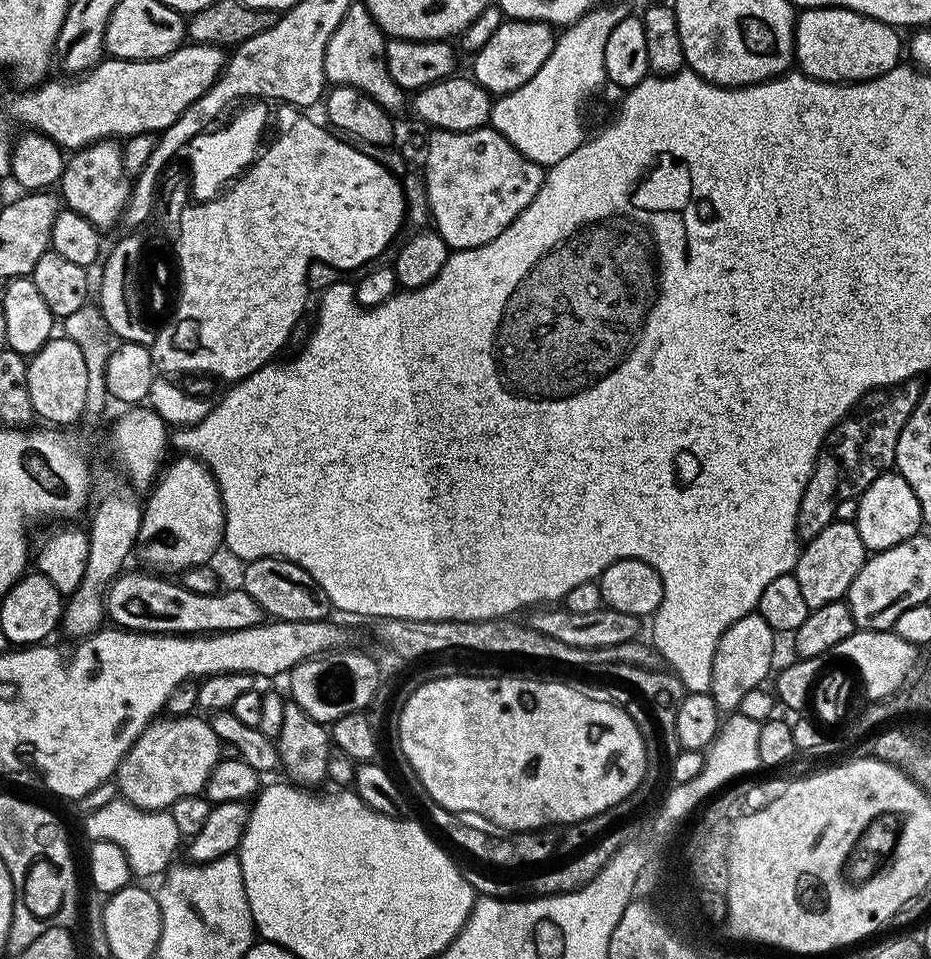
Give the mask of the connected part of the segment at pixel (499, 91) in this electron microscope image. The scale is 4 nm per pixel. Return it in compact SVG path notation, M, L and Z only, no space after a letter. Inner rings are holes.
M535 18L503 22L490 40L475 53L476 61L472 64L471 75L476 83L481 84L493 97L505 96L518 90L537 74L554 50L557 37L553 25L543 24Z

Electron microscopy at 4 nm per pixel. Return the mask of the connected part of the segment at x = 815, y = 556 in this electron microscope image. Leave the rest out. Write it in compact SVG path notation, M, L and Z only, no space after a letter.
M836 520L814 539L807 541L799 549L794 575L798 586L802 586L802 598L811 610L821 608L835 600L844 600L850 590L850 582L862 570L866 559L866 549L862 538L858 538L855 523Z

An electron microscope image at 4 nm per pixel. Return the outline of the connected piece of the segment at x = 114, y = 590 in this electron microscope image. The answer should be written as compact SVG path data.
M128 570L112 581L105 596L105 611L117 627L152 635L201 635L237 632L265 621L266 613L242 588L218 590L210 595L198 594L183 583L174 583L170 581L173 579L150 574Z

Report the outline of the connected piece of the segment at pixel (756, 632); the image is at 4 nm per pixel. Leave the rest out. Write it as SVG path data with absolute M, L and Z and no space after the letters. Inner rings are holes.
M758 612L744 615L738 622L732 623L724 631L722 638L719 639L718 646L715 647L715 654L712 659L711 686L709 688L710 695L720 709L739 709L742 698L746 695L746 690L759 687L764 682L763 679L768 674L769 676L771 675L772 669L770 670L770 668L774 656L774 639L776 639L776 633Z

